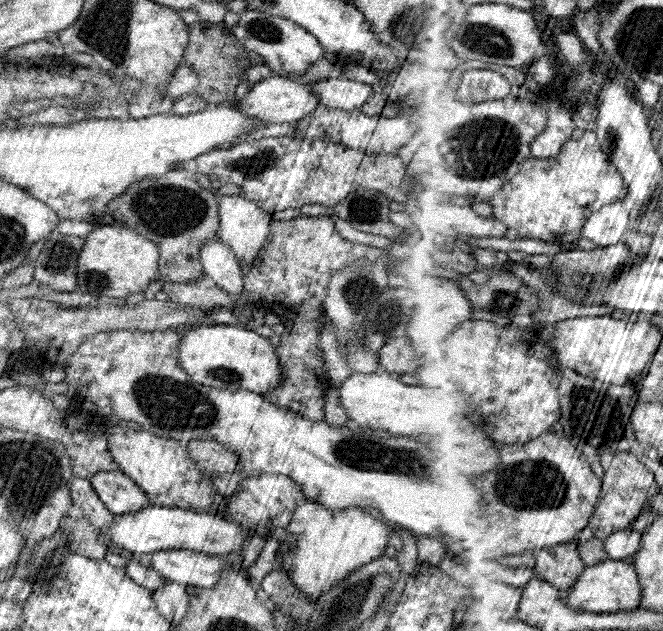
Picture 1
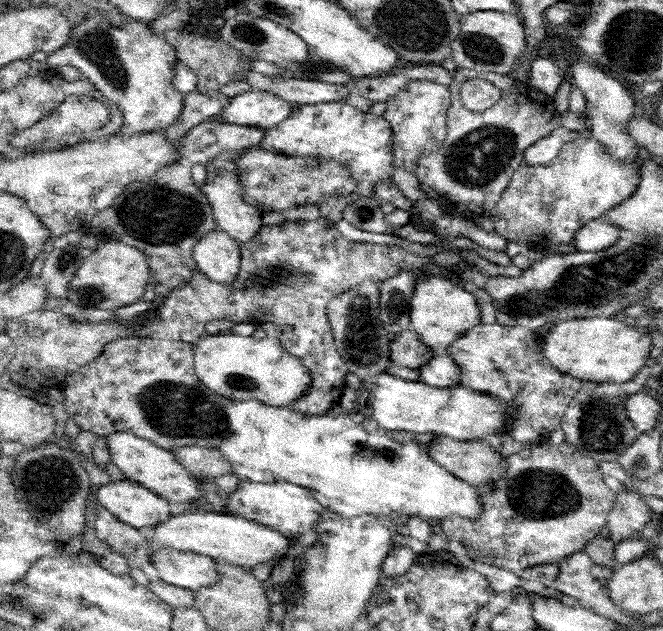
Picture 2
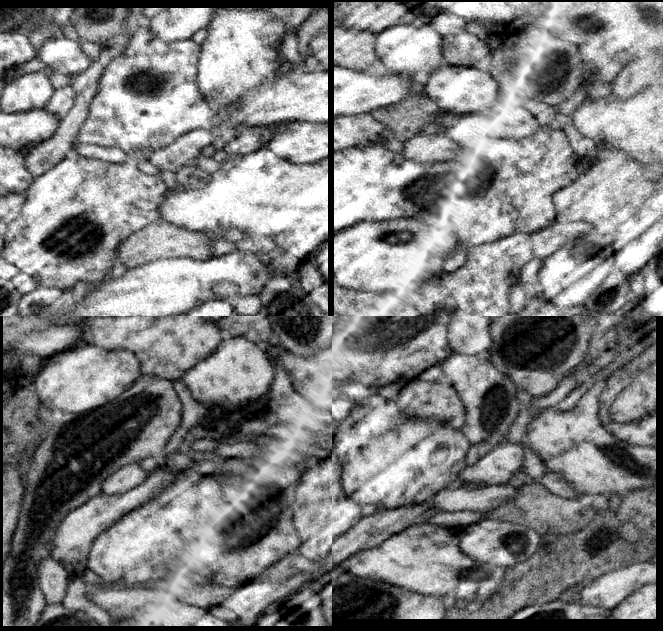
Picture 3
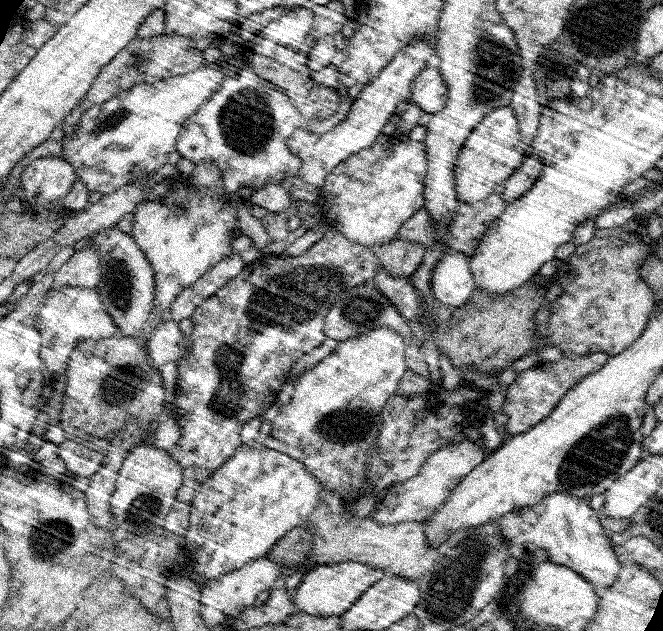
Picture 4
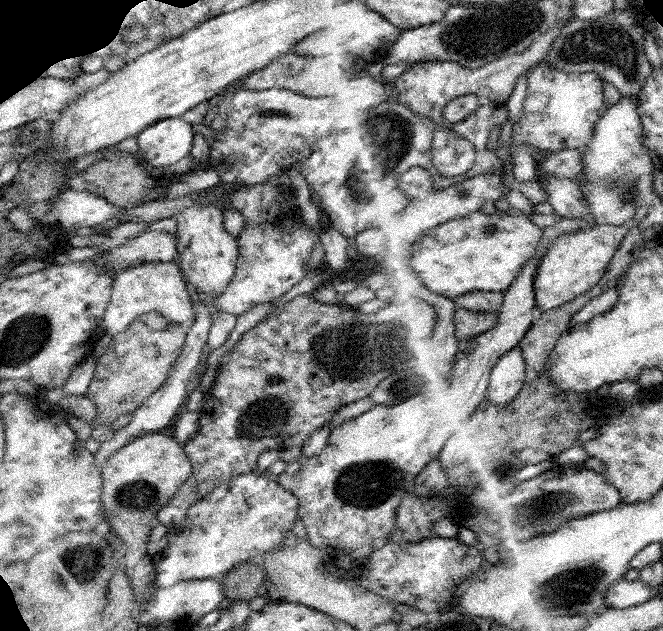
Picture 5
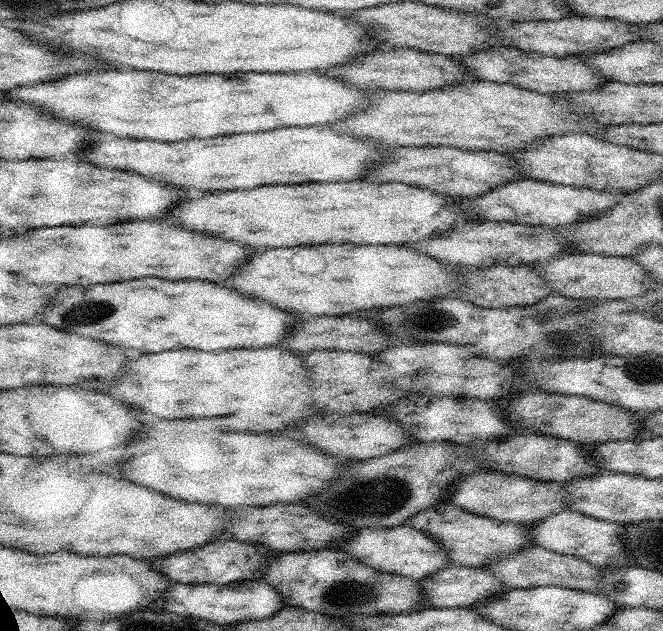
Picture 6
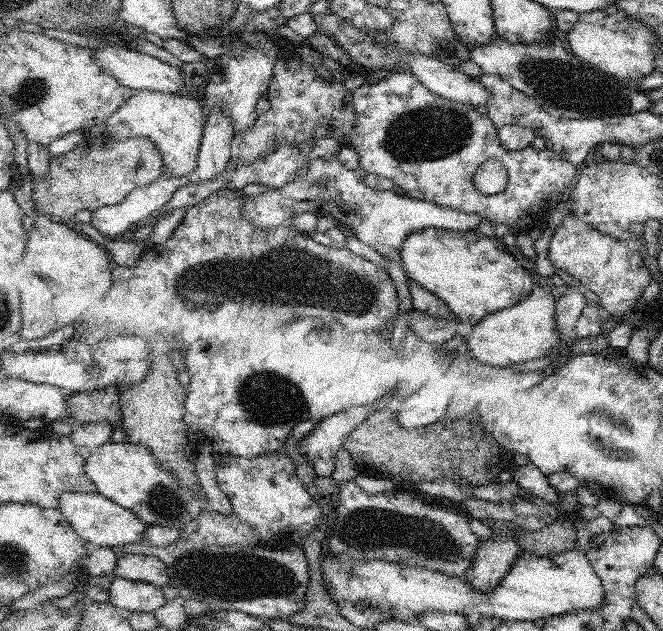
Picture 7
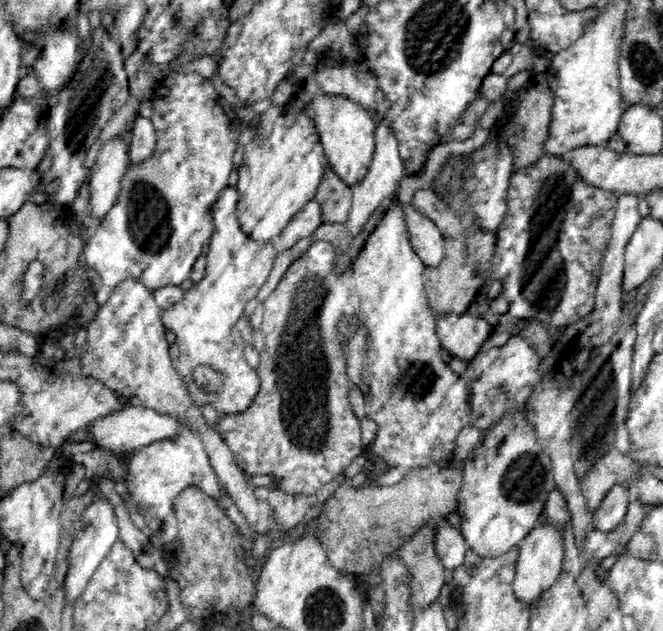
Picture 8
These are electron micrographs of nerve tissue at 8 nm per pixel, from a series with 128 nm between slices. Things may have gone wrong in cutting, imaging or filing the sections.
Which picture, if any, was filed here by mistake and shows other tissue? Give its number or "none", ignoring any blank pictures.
6

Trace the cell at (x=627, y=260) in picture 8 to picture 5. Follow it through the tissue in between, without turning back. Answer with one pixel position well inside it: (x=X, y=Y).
(x=625, y=594)

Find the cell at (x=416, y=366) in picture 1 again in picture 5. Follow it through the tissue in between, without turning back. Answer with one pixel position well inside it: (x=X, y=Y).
(x=470, y=324)

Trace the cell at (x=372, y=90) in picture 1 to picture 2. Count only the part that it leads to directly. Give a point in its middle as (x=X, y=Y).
(x=299, y=92)

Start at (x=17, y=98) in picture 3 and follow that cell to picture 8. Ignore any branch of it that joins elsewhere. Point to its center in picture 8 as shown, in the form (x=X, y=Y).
(x=642, y=126)

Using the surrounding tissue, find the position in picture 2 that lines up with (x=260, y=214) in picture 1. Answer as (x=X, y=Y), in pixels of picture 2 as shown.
(x=258, y=219)

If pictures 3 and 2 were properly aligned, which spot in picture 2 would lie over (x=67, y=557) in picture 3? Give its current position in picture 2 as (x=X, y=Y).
(x=662, y=186)

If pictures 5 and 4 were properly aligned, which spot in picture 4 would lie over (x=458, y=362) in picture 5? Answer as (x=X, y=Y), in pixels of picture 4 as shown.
(x=404, y=291)

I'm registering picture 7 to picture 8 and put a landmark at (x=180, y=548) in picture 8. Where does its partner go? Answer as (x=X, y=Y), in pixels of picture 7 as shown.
(x=99, y=150)

